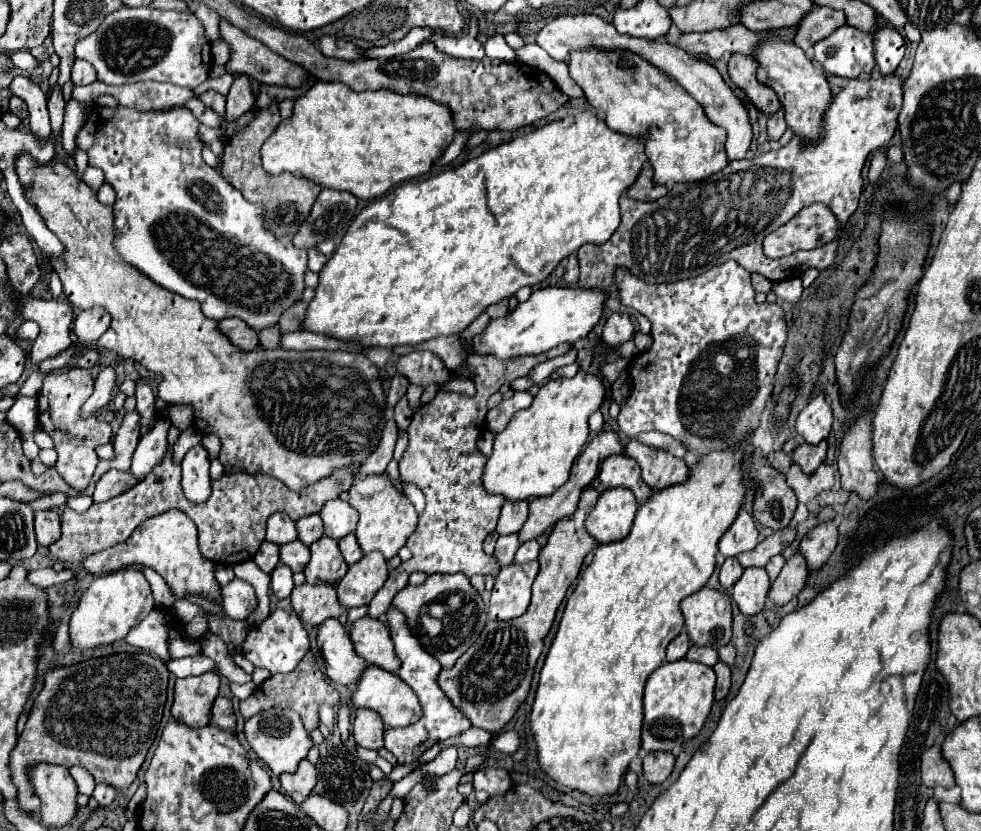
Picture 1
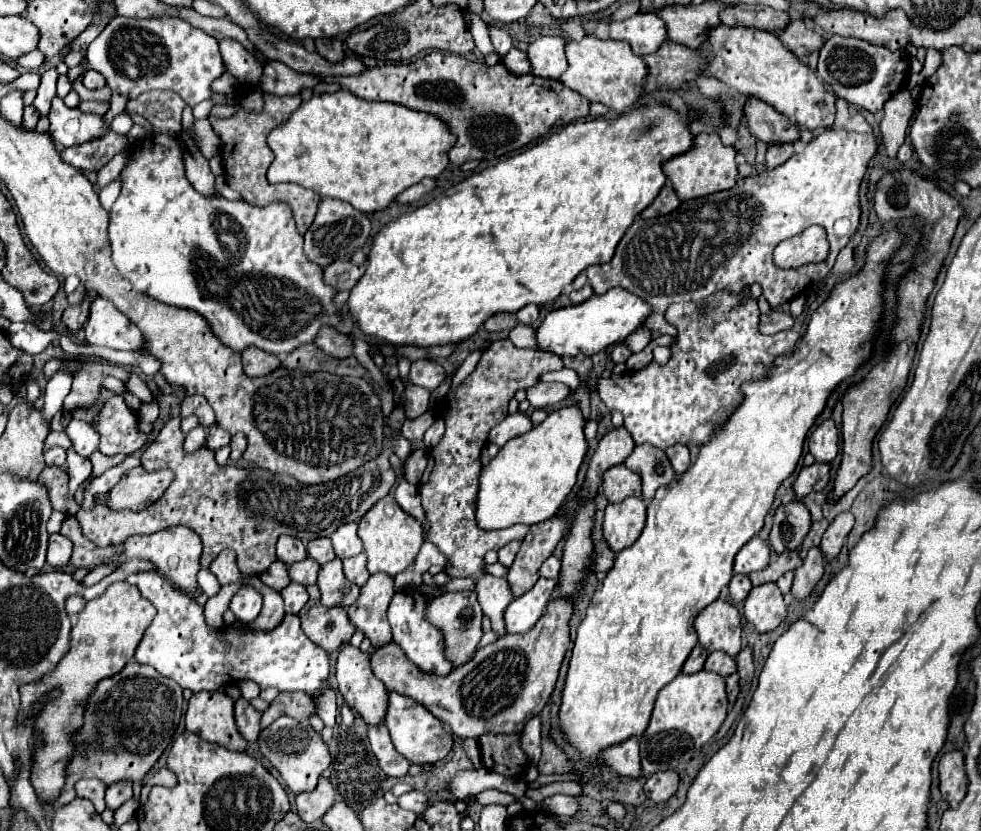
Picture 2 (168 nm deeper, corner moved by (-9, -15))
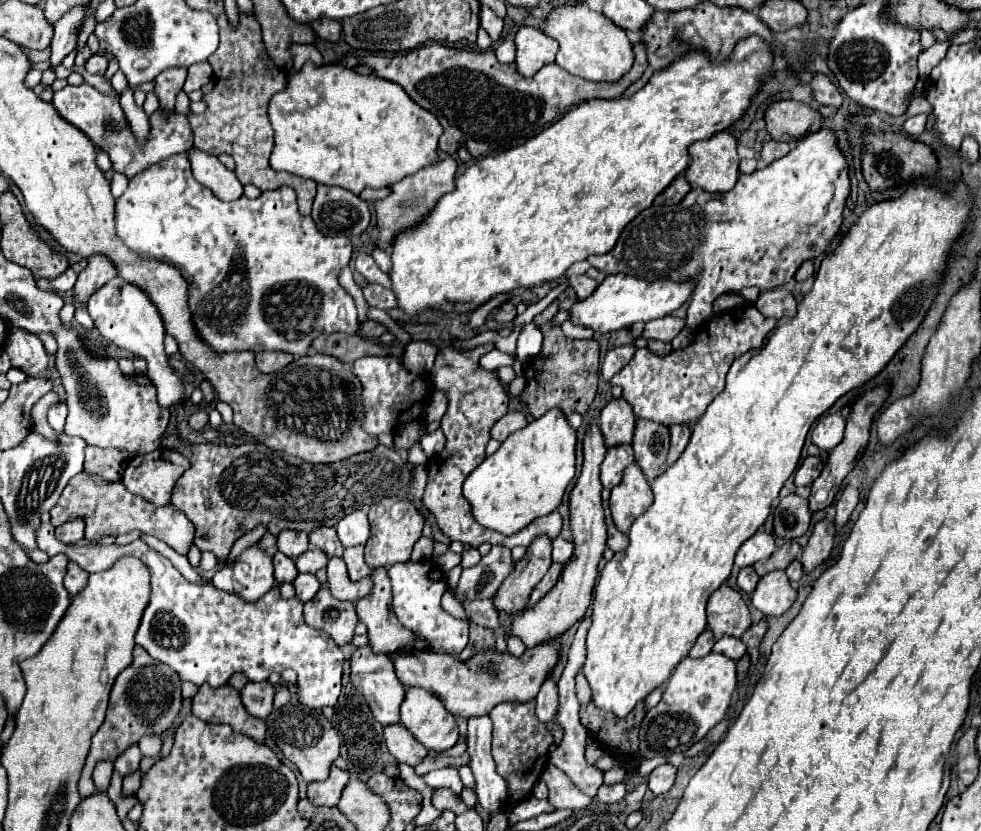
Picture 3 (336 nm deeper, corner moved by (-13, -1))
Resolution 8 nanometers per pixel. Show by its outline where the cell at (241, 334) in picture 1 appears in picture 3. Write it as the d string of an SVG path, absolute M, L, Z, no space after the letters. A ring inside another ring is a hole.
M263 351L263 353L257 353L255 355L255 361L257 361L257 369L261 373L275 373L283 367L287 367L293 357L287 355L287 353L273 353L273 351Z

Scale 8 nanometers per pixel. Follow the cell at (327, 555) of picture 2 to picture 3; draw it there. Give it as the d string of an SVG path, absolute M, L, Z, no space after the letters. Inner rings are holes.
M319 527L319 529L311 531L309 543L313 547L321 549L323 553L327 553L327 557L343 557L343 545L337 539L335 527Z

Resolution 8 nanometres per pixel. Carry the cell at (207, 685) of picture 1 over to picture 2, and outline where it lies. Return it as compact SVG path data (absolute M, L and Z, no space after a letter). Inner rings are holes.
M199 691L199 693L195 693L187 705L185 727L189 733L195 733L201 739L205 739L209 743L223 745L227 749L243 751L247 747L247 741L239 735L235 721L233 721L233 699L221 691Z

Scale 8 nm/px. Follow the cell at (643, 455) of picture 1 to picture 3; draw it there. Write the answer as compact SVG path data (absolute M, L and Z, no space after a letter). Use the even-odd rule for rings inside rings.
M637 419L631 445L635 451L635 461L651 483L665 469L665 459L669 451L669 429L649 419Z

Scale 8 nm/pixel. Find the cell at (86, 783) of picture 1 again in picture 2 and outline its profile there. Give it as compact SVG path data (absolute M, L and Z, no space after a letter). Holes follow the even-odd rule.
M81 779L81 781L77 781L77 785L75 785L77 795L89 799L89 801L95 805L97 813L101 813L101 811L105 809L105 801L103 801L105 789L107 789L107 785L103 785L99 779Z

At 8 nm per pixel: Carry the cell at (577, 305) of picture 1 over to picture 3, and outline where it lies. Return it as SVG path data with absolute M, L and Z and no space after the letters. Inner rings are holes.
M617 273L617 275L607 275L605 281L595 289L595 293L591 297L587 297L587 301L577 301L571 309L571 321L591 327L593 331L599 333L609 333L609 331L617 331L617 329L625 329L631 327L633 323L647 323L659 317L667 317L671 315L675 309L679 309L693 293L695 289L695 281L687 279L687 281L647 281L647 279L637 279L625 273Z

